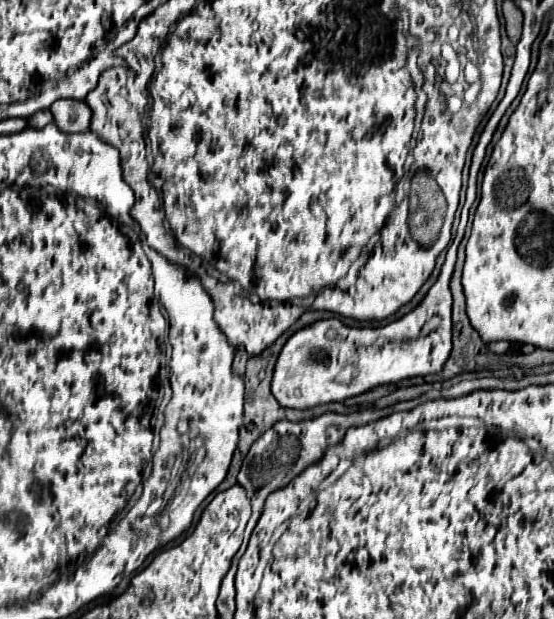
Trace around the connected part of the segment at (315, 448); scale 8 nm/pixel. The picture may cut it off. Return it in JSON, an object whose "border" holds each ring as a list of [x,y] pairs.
{"border":[[[429,392],[429,394],[423,394],[415,400],[407,400],[407,402],[397,402],[389,408],[383,408],[383,410],[361,410],[361,412],[355,412],[355,414],[349,414],[349,416],[343,416],[343,414],[335,414],[335,412],[327,412],[319,418],[313,418],[313,420],[305,420],[305,422],[289,422],[289,420],[279,420],[275,422],[249,450],[249,454],[245,456],[243,460],[243,466],[241,466],[241,472],[239,472],[239,484],[247,490],[247,498],[251,500],[251,506],[253,506],[253,516],[249,520],[249,526],[253,528],[257,524],[257,520],[261,518],[261,512],[263,512],[263,504],[267,500],[267,496],[275,490],[281,490],[287,486],[289,480],[293,480],[295,476],[299,476],[305,468],[317,464],[329,446],[337,446],[343,442],[343,436],[349,428],[353,426],[365,426],[365,424],[371,424],[375,420],[381,420],[393,412],[401,412],[401,410],[413,410],[415,406],[423,404],[423,402],[429,402],[429,400],[435,400],[437,398],[437,392]]]}

